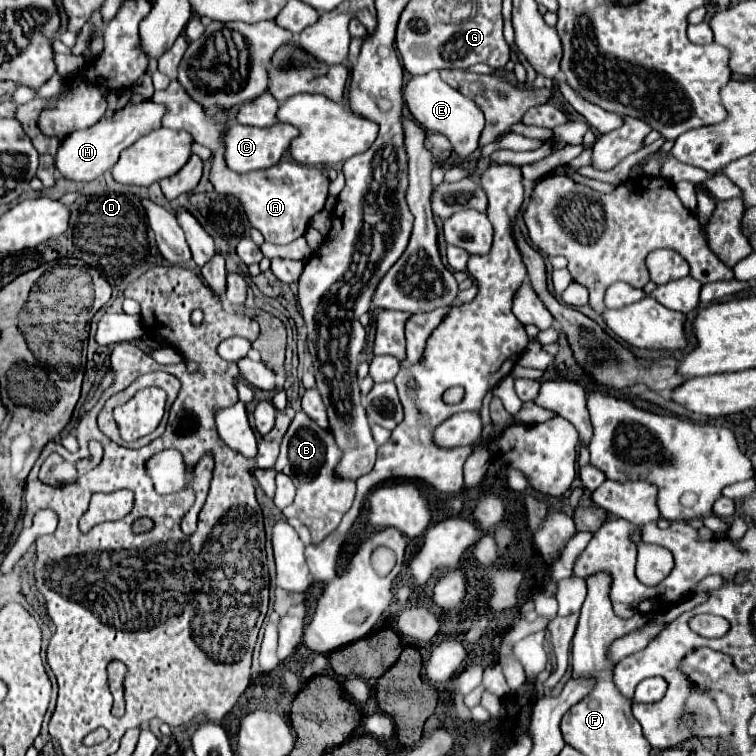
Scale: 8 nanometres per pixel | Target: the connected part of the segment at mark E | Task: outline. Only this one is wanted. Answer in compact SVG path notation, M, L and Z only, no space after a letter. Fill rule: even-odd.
M429 71L425 75L413 77L407 83L407 87L403 87L403 99L405 99L413 119L419 121L425 129L445 135L451 141L451 145L459 157L469 157L479 147L479 137L485 127L483 111L477 107L475 101L461 95L457 89L449 87L439 77L439 71Z

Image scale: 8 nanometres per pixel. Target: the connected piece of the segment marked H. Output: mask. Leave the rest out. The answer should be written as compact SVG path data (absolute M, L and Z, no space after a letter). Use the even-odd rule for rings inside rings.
M141 101L135 105L127 105L119 111L115 111L113 117L97 121L97 125L91 125L89 129L73 131L61 141L61 149L57 151L57 171L65 179L73 181L93 181L105 171L109 171L123 149L133 145L139 137L155 131L161 127L161 119L165 115L165 105L159 105L155 101Z

